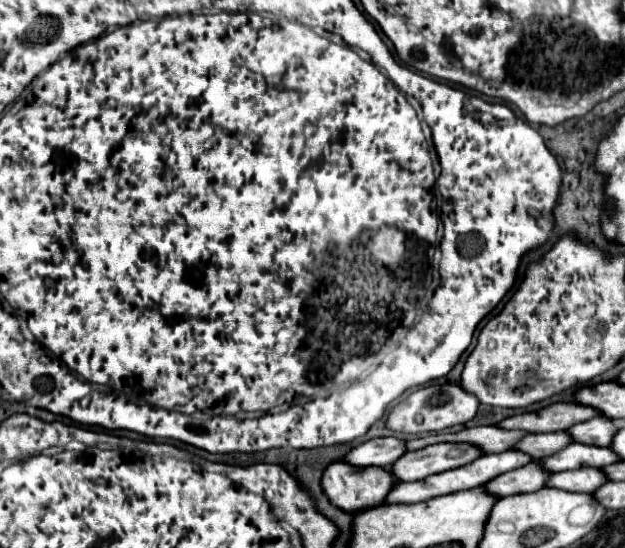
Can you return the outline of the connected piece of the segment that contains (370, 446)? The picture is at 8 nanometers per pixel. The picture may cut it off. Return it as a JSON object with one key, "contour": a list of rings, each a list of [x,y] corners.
{"contour":[[[373,438],[363,442],[361,446],[353,448],[347,456],[345,462],[353,466],[381,466],[381,468],[391,468],[395,458],[401,458],[407,452],[407,446],[399,438]]]}

